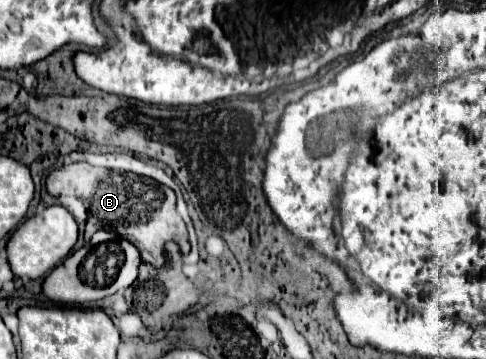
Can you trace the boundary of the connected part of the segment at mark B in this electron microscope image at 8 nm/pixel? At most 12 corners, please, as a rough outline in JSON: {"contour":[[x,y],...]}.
{"contour":[[86,162],[52,170],[52,196],[80,196],[86,238],[114,230],[144,262],[190,252],[174,190]]}

